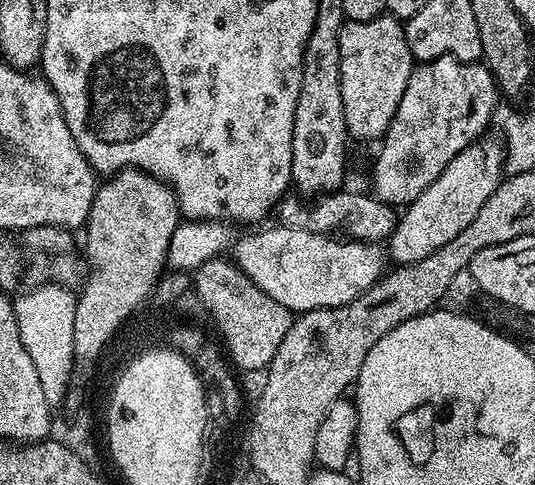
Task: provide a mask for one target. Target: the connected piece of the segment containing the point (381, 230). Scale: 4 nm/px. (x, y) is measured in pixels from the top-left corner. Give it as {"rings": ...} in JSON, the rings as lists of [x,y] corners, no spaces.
{"rings":[[[340,189],[318,196],[315,211],[306,207],[304,200],[299,197],[284,197],[280,199],[277,208],[278,222],[289,227],[311,228],[312,231],[322,233],[342,233],[348,240],[357,242],[382,244],[390,239],[397,222],[397,211],[392,204],[383,203],[370,194],[358,195],[355,191]]]}

